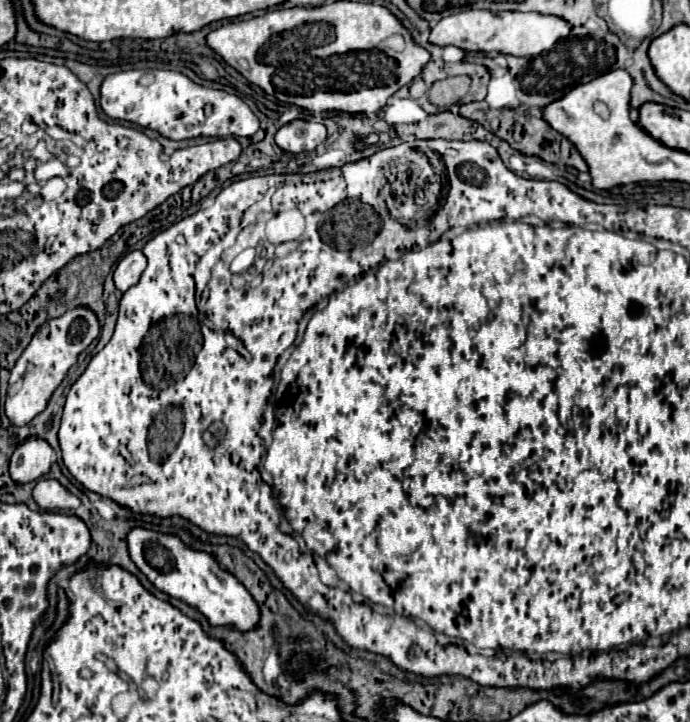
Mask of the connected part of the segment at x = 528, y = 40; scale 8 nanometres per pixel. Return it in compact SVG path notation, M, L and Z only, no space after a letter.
M464 10L442 18L430 34L430 42L438 46L458 46L468 52L504 52L512 56L538 56L554 48L554 44L570 34L570 26L560 16L540 12L490 12L490 10Z

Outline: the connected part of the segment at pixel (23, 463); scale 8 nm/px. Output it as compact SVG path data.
M28 436L22 444L16 446L10 458L12 480L18 484L26 484L30 480L44 476L50 470L52 454L54 450L46 440L38 436Z

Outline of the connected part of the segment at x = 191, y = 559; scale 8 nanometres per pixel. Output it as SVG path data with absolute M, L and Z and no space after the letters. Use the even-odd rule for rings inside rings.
M132 528L126 536L128 552L138 570L164 594L178 598L198 608L212 626L234 626L242 632L258 624L258 606L250 592L238 582L234 574L222 570L216 558L208 552L188 548L178 536L162 534L150 528Z

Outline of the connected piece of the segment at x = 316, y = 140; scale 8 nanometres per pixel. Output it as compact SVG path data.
M296 120L292 124L282 126L276 132L276 144L286 152L314 150L320 142L324 142L324 138L326 138L326 126L308 120Z

